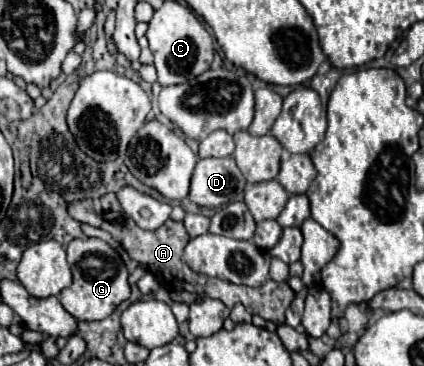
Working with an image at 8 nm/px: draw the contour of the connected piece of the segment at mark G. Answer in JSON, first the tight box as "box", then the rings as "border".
{"box":[60,238,130,320],"border":[[[84,238],[84,240],[72,240],[66,248],[68,252],[68,264],[74,274],[72,286],[64,288],[60,292],[62,306],[76,318],[76,320],[102,320],[108,318],[116,306],[130,296],[128,286],[128,270],[120,256],[102,240],[98,238]]]}

